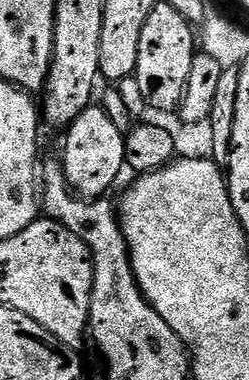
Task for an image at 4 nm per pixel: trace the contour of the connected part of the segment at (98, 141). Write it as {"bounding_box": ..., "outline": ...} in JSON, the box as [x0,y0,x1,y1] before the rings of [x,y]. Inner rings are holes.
{"bounding_box":[59,105,126,199],"outline":[[[91,105],[75,117],[75,121],[69,124],[65,135],[65,152],[59,156],[61,170],[65,173],[65,179],[69,183],[69,188],[82,199],[100,199],[108,196],[109,190],[113,187],[113,182],[120,177],[121,171],[126,170],[125,165],[125,137],[126,132],[107,117],[104,107],[100,105]]]}

